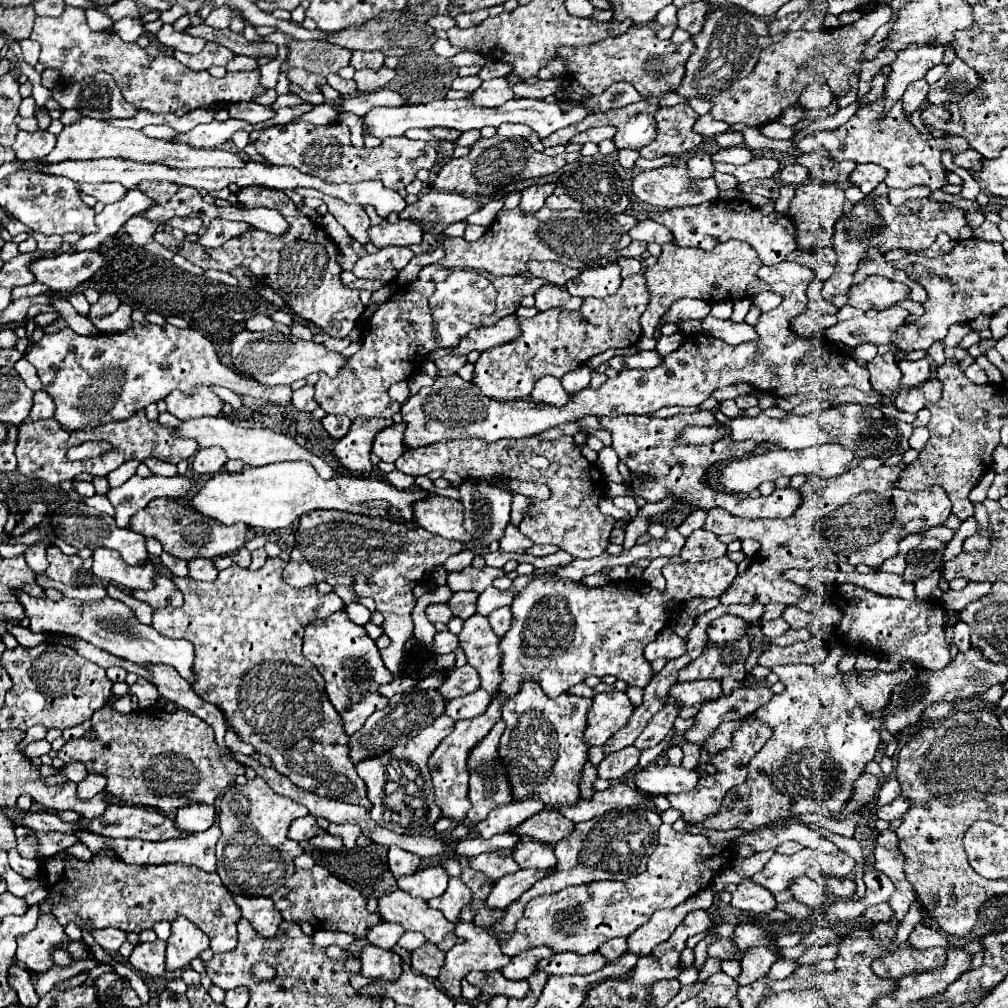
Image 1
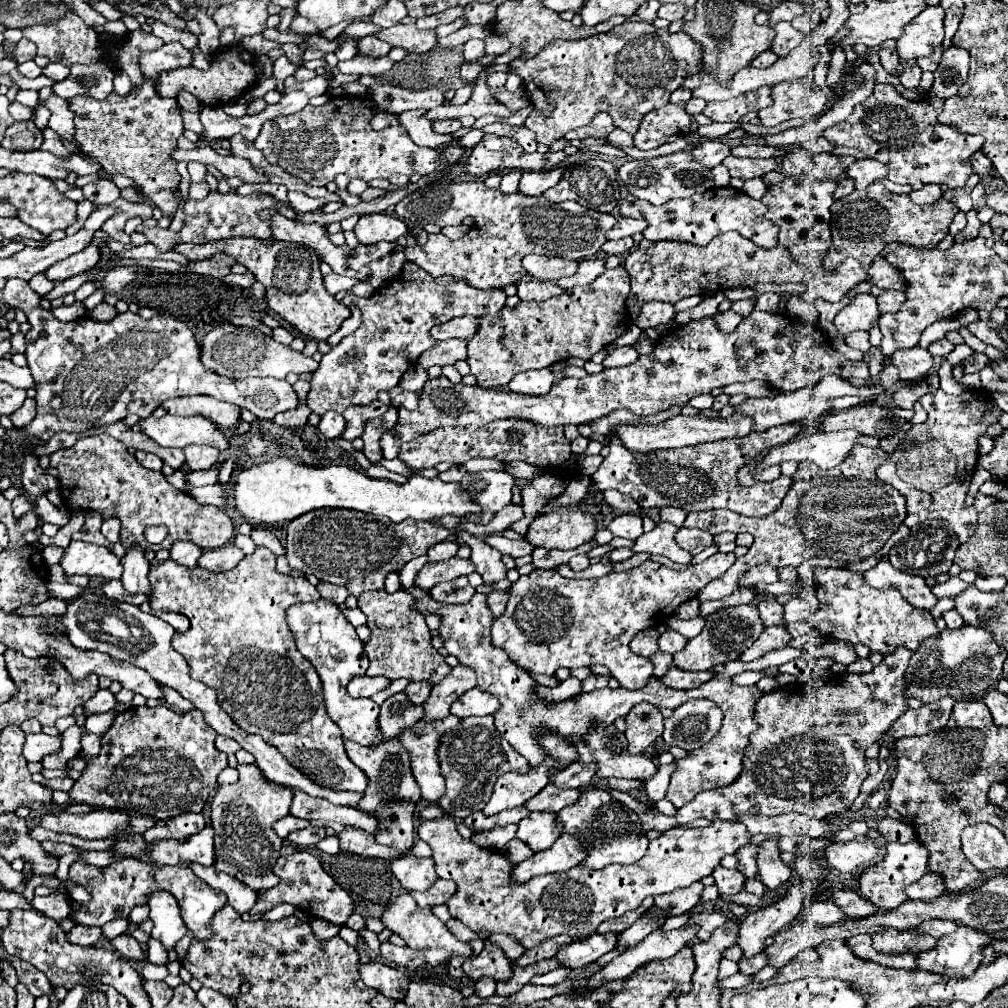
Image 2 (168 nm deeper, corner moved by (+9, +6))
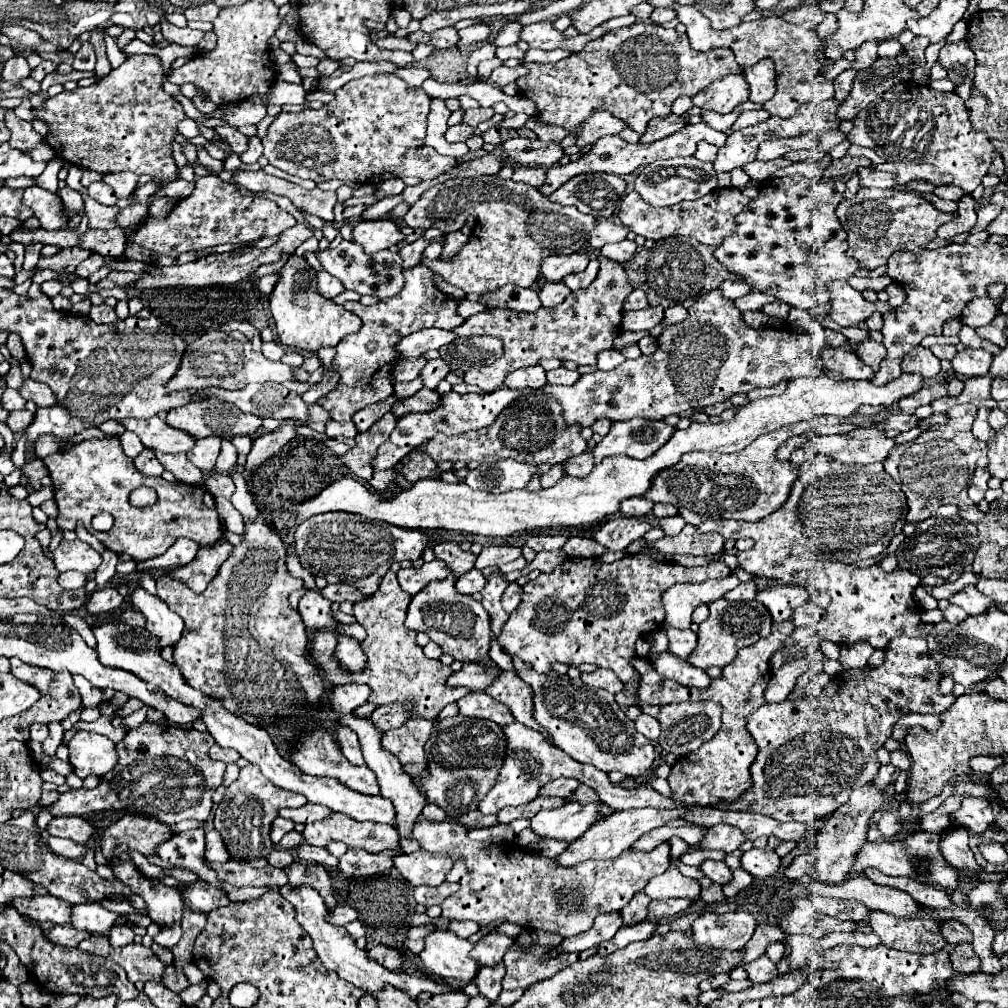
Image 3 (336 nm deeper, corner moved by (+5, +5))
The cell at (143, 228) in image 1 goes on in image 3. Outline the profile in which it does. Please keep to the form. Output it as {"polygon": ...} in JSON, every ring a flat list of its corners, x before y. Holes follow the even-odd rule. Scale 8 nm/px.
{"polygon":[[81,189,83,201,85,201,85,213,89,215,89,227,91,229,113,229,115,217,119,213,119,207,103,207,95,199,91,199,85,189]]}

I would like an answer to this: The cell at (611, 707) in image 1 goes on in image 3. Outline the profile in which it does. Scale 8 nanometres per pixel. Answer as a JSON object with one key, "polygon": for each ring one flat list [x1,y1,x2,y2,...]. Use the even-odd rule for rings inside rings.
{"polygon":[[595,669,593,673,581,673,581,679,583,683,605,689,609,693,619,693,623,689,623,683,607,669]]}

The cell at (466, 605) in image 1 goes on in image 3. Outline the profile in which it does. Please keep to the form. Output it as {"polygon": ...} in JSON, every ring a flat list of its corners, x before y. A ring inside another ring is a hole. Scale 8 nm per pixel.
{"polygon":[[471,569,469,573,465,573,465,575,459,577,459,581,455,583,455,589,457,589,459,593,473,595,473,593,481,591,481,589,485,587,485,583,487,583,487,577,485,577,479,569]]}

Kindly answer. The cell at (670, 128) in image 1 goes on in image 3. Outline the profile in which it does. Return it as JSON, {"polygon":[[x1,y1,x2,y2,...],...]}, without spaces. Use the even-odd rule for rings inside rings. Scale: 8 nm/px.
{"polygon":[[667,115,667,117,657,117,649,121,649,127,645,131,645,135,641,137,641,143,653,143,659,139,665,139,669,135,673,135,675,131,679,131,683,125,687,125,685,117,679,115]]}

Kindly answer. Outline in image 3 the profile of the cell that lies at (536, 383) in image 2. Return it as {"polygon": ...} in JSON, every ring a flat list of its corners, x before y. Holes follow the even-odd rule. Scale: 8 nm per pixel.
{"polygon":[[533,365,533,367,525,367,525,369,509,373,503,385,509,389,525,389,525,387,541,389,545,383,547,383,545,369,541,365]]}

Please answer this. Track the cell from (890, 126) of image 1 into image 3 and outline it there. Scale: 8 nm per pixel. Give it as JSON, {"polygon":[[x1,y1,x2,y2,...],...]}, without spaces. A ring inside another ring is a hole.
{"polygon":[[913,81,895,85,877,105,863,109,853,125,847,139,853,145,875,149,883,159,891,157,897,165,899,185,911,179,923,179,935,187,953,183,969,195,981,185,995,153,991,139,985,133,973,131,969,109,957,93,939,93,929,85,917,85]]}

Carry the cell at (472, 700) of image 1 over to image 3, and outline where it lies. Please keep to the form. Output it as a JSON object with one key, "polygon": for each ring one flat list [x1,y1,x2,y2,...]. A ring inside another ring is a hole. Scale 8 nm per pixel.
{"polygon":[[481,691,465,695,463,699,457,701,457,705,459,705,459,713,465,717,491,719,497,725,507,725,507,723,515,721,515,717,513,717,513,713,509,713,507,705,501,705,499,701,495,701,493,697,489,697,487,693,481,693]]}

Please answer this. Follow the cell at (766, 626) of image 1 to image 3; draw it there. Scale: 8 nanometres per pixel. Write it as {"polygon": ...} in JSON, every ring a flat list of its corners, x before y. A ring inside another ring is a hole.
{"polygon":[[771,585,757,593,757,601,761,601,771,611,775,623,789,619,793,609,803,605,807,599,809,591,801,585]]}

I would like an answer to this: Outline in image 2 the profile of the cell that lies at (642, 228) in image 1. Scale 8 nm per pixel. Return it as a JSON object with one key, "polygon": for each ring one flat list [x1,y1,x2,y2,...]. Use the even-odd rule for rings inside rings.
{"polygon":[[619,218,617,224,607,232,609,240,619,240,625,236,633,236,637,232,645,230,645,220,635,220,635,218]]}

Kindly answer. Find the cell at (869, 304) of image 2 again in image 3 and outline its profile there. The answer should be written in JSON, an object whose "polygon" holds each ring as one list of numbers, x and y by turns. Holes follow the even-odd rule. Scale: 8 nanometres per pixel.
{"polygon":[[835,281,829,283,829,293,831,293,831,311,829,317,841,325,841,327,855,327,859,321,867,319,873,311,889,313,896,308,885,301,875,301,867,303,859,291,855,291,849,283,845,281]]}

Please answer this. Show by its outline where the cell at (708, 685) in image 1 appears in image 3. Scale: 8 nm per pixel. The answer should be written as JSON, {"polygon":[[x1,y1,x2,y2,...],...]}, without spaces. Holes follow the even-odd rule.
{"polygon":[[669,651,661,653,661,657,657,657,657,661,653,661,653,667,659,675,663,675,667,679,673,679,673,681,677,681,681,685,687,685,687,687,705,689,711,683,711,677,705,671,689,665,681,657,673,657,673,653,669,653]]}

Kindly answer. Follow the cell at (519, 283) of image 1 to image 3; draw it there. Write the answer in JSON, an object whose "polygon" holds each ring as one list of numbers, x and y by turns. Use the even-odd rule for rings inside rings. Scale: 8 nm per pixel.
{"polygon":[[417,265,409,271,403,271,403,275,405,275,405,287,399,295,383,299,371,307,353,301,347,301,343,305,347,311,361,317,363,327,359,333,345,337,337,345,333,369,341,373,341,379,339,385,325,397,323,405,325,411,329,411,335,421,351,421,351,417,359,409,365,409,371,403,379,403,393,393,393,385,389,383,389,371,399,359,395,345,403,337,425,327,427,329,443,327,443,323,455,323,455,327,459,327,463,323,463,317,457,315,459,301,445,293,441,295,441,291,435,287,433,271,429,271,425,265]]}

